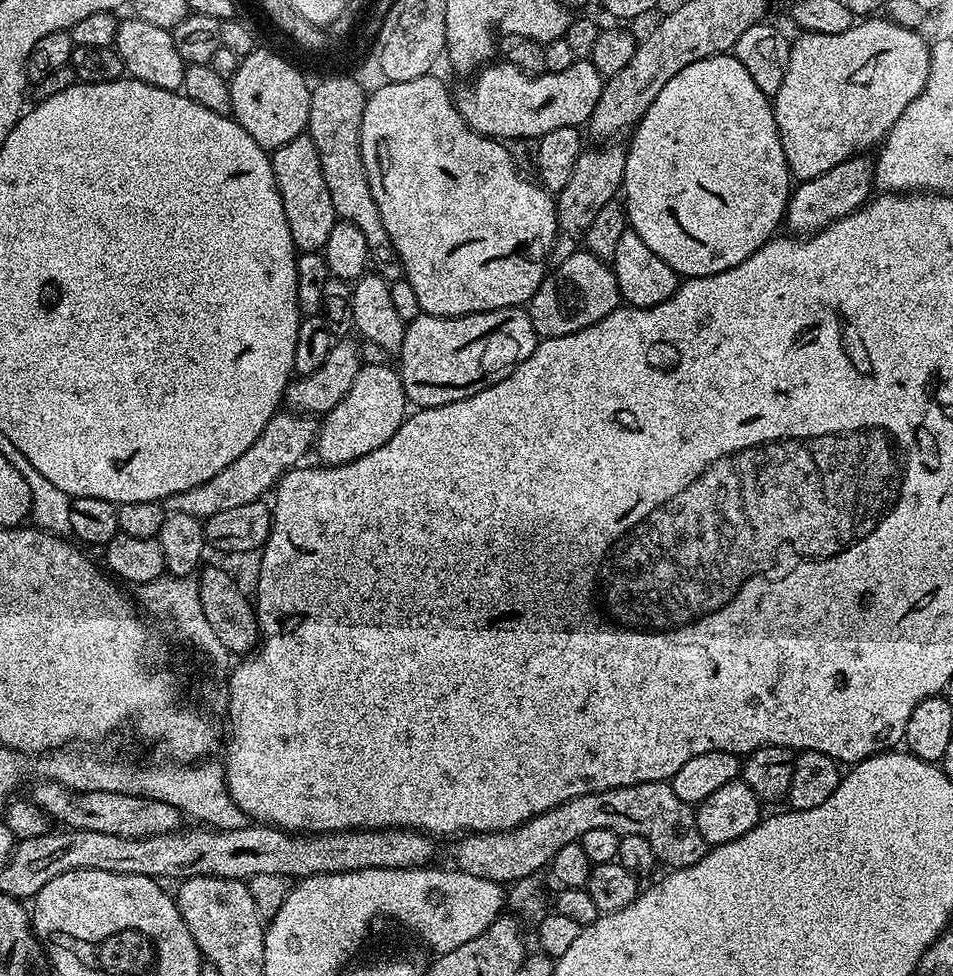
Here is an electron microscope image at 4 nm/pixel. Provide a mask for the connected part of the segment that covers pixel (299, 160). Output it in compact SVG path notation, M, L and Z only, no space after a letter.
M306 134L290 138L286 146L278 146L271 153L274 186L282 198L282 210L286 210L286 222L290 222L290 238L300 252L320 252L334 230L337 214L334 202L330 202L330 190L326 178L322 178L322 162L314 142Z

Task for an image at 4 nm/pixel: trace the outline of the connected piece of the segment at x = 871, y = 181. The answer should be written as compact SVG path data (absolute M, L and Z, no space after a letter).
M857 154L838 162L834 170L826 170L817 180L799 181L788 197L786 228L792 234L811 234L830 226L868 203L876 188L876 170L871 155Z

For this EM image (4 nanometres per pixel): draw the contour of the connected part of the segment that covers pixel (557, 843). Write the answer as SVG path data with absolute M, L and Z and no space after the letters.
M655 780L601 792L587 792L530 818L525 824L505 828L502 832L461 835L455 841L454 864L459 871L508 886L527 876L537 875L541 871L539 868L547 869L554 854L558 854L562 846L577 843L586 830L614 830L621 837L638 834L638 838L646 838L646 842L650 842L650 850L654 850L657 861L661 865L669 864L667 867L672 870L697 864L706 851L693 805L682 802L682 798L674 794L671 783Z

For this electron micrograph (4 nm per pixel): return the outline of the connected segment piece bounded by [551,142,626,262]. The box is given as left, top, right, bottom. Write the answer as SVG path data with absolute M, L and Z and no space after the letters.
M608 142L605 148L581 151L578 162L574 162L574 174L570 182L555 197L556 201L556 242L552 245L551 259L559 262L570 258L582 244L584 231L590 222L606 206L606 202L617 199L624 182L626 170L626 148L623 143Z

